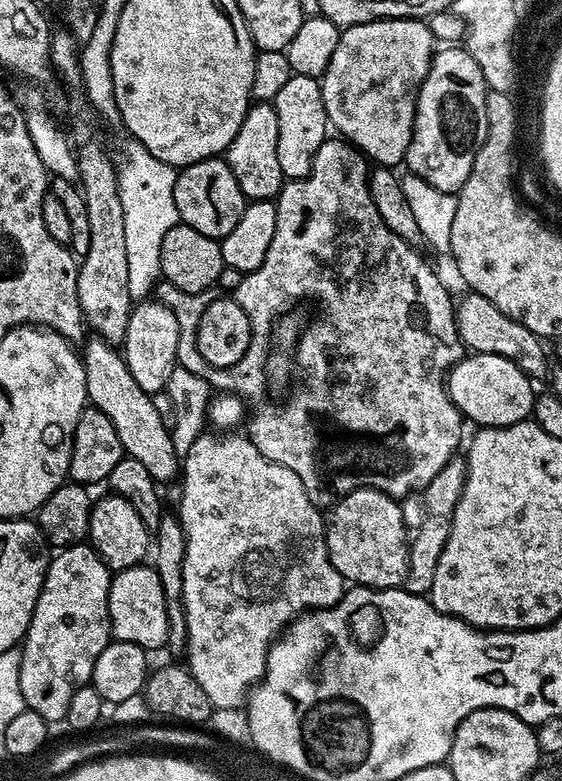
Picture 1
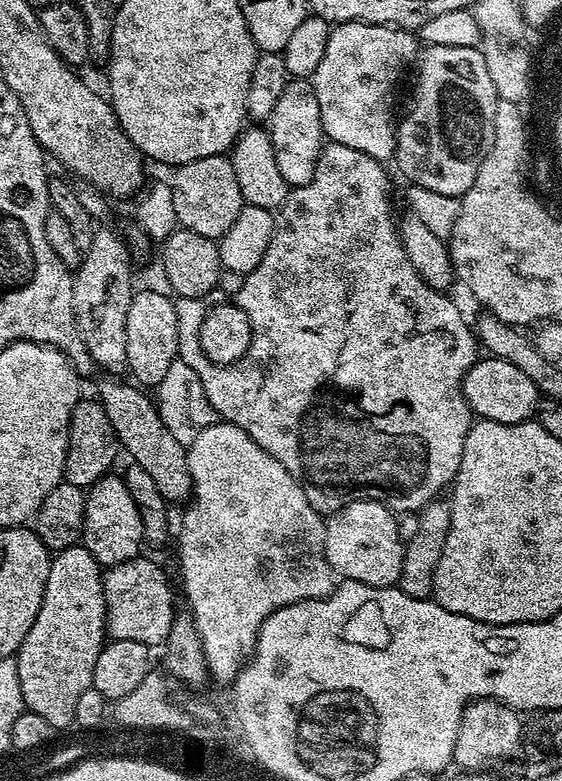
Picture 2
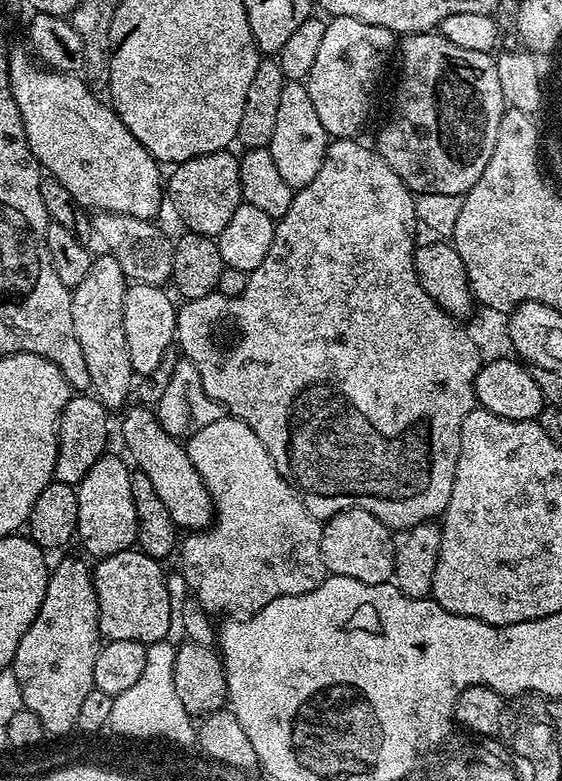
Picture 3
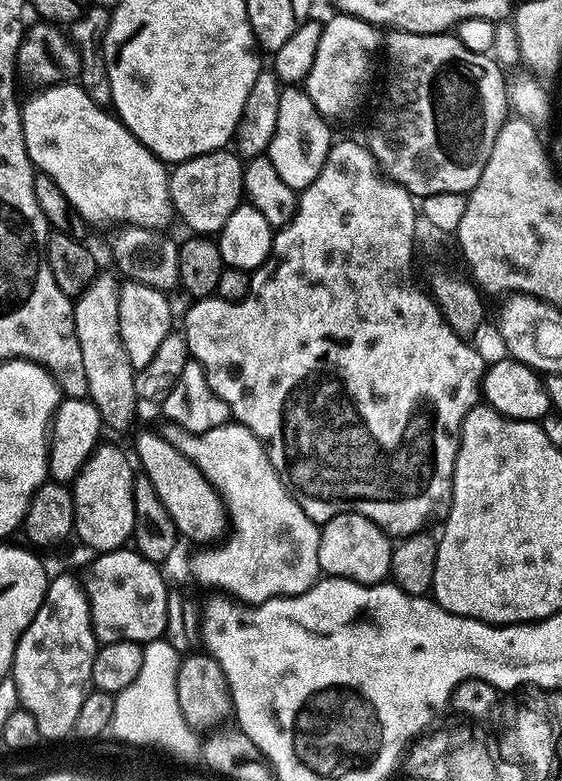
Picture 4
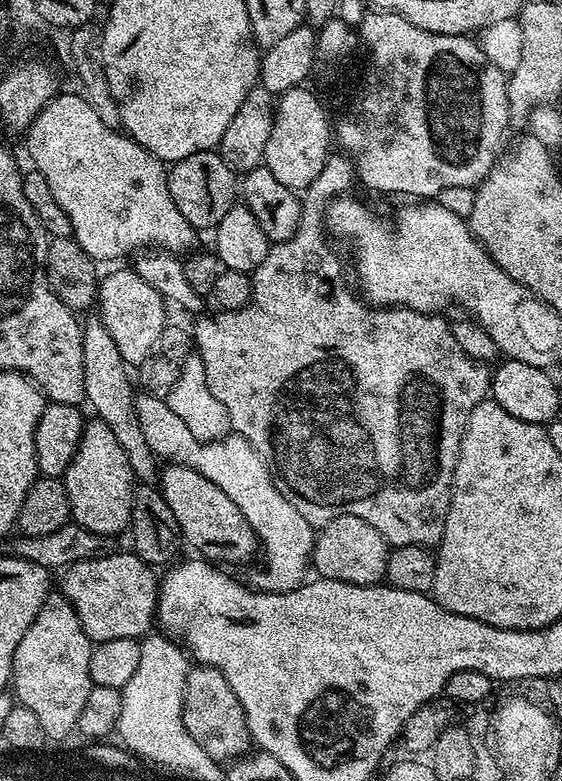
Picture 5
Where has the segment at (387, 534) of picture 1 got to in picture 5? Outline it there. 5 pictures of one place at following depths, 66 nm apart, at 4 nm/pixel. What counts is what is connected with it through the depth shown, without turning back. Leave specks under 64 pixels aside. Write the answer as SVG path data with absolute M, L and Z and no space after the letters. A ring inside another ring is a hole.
M336 516L316 532L310 564L317 577L365 588L385 579L389 551L389 544L378 530L374 530L374 526L370 526L370 522L362 522L362 518L353 516Z

